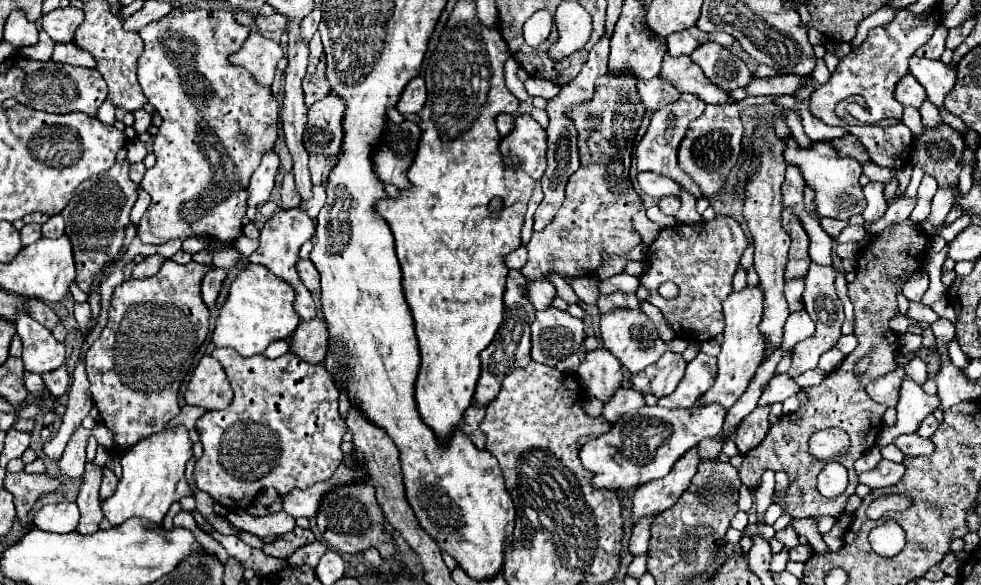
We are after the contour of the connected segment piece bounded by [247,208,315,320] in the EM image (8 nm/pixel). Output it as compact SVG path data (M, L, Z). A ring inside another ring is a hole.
M293 208L293 210L279 210L279 212L275 212L275 214L263 224L261 236L259 236L261 246L259 246L259 250L257 250L255 254L251 254L247 260L247 262L251 262L251 264L261 264L261 266L273 270L275 276L279 276L279 278L283 278L285 282L289 282L289 284L295 288L295 294L297 294L297 298L295 298L297 314L299 314L301 318L307 318L307 320L315 316L315 302L313 302L309 290L307 290L307 288L303 286L303 282L299 280L297 270L295 270L295 262L299 260L299 248L301 248L307 240L311 240L313 234L315 234L315 224L311 222L311 218L309 218L303 210L297 210L297 208Z

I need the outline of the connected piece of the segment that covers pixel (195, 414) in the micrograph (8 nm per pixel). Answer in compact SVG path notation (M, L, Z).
M183 406L181 412L169 422L169 426L173 424L185 424L187 430L193 430L195 428L195 422L205 414L203 408L197 408L197 406Z

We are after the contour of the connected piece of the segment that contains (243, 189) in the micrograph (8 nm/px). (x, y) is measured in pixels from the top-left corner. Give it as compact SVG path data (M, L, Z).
M177 8L141 28L139 36L145 50L139 56L137 78L149 104L161 114L163 124L153 140L157 164L149 168L141 180L141 188L149 192L151 204L137 226L137 236L147 244L165 244L173 238L185 240L191 236L207 236L231 244L243 234L237 226L237 218L243 218L247 210L249 178L263 154L273 148L279 134L279 104L271 88L257 84L251 72L229 62L229 56L239 52L247 40L249 26L237 24L233 14L225 10Z

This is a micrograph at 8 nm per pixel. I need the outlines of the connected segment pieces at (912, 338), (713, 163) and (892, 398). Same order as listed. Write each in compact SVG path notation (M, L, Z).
M905 333L899 337L900 353L907 354L922 347L923 336Z
M749 96L745 100L733 102L733 104L721 104L721 106L707 106L705 112L693 120L689 126L685 138L679 144L679 166L699 184L703 196L713 196L725 186L725 178L729 176L731 168L737 162L737 156L741 152L741 136L743 136L743 124L739 110L741 107L759 102L761 98L775 100L777 96Z
M897 368L877 380L873 380L869 386L867 386L867 392L873 400L889 406L889 408L895 408L897 406L897 396L899 396L899 388L901 388L901 380L905 378L905 370L903 368Z

